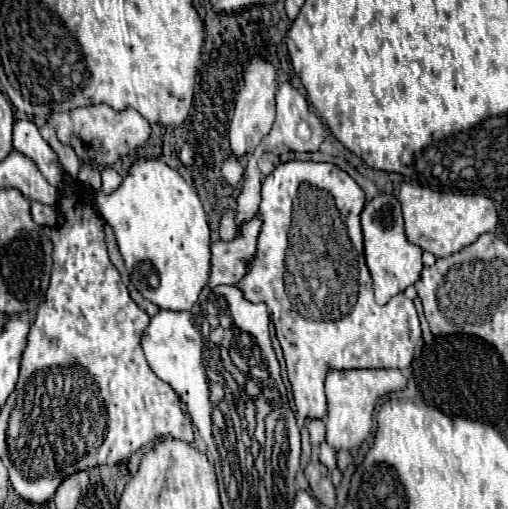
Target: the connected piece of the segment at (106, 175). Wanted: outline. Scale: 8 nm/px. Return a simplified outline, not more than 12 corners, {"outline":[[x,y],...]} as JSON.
{"outline":[[113,167],[101,171],[101,191],[109,195],[121,177]]}

